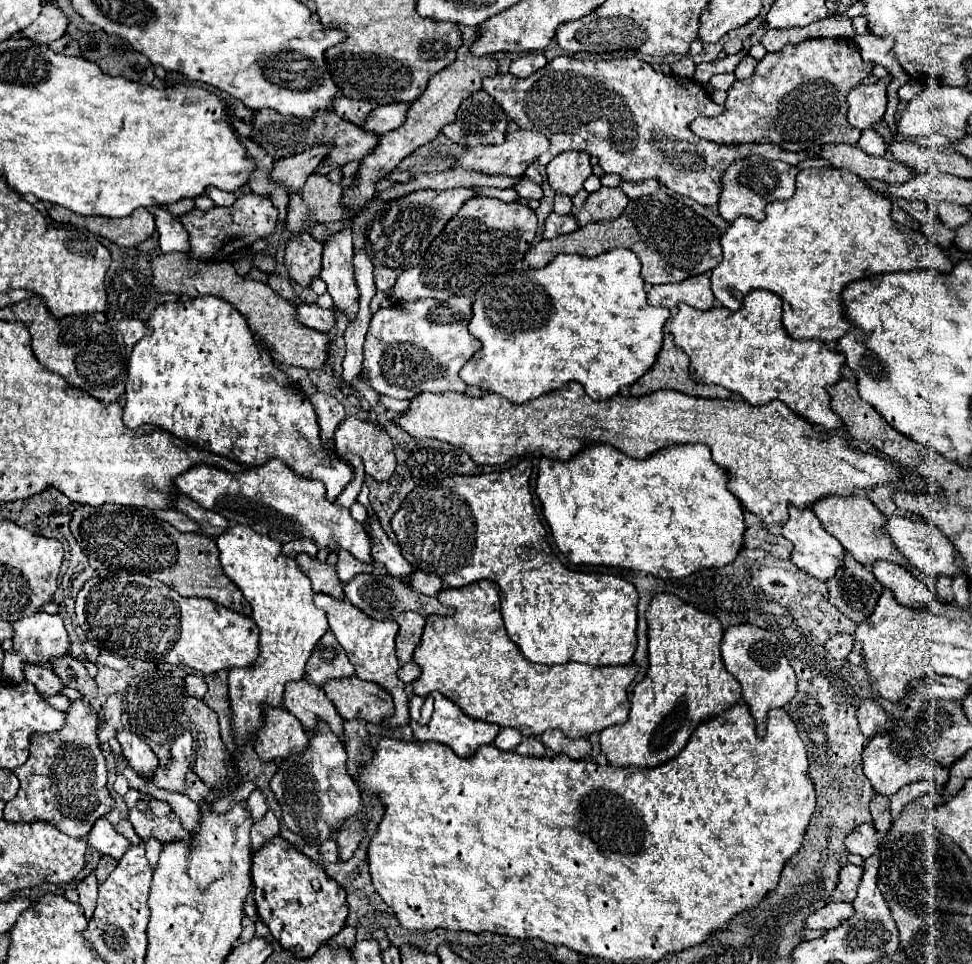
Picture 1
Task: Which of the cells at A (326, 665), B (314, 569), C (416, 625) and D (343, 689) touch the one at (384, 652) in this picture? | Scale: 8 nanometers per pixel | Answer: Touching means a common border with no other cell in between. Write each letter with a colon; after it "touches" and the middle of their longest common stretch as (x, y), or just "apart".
A: touches (343, 649)
B: touches (329, 594)
C: touches (395, 640)
D: touches (384, 688)

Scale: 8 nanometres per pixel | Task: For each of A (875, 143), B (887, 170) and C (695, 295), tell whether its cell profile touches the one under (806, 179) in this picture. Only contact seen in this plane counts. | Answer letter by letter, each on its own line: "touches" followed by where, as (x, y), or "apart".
A: apart
B: touches (851, 172)
C: touches (711, 289)

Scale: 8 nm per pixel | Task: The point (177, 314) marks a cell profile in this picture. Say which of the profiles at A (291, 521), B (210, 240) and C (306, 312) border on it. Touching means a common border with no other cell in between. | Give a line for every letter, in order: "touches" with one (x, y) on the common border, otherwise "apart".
A: touches (295, 474)
B: apart
C: apart

